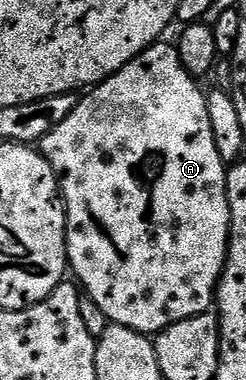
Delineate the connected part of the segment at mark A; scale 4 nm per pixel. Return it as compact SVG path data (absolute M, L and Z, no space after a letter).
M157 41L130 61L118 73L96 84L79 100L76 108L64 121L55 125L38 143L40 154L45 155L60 180L60 194L64 200L64 216L68 219L66 241L68 242L68 266L83 294L106 313L109 323L117 323L126 329L155 337L170 325L186 321L195 315L211 312L216 298L216 286L224 271L230 237L230 201L226 197L228 167L218 155L213 130L207 113L207 94L200 88L197 76L184 68L182 57L171 42Z

